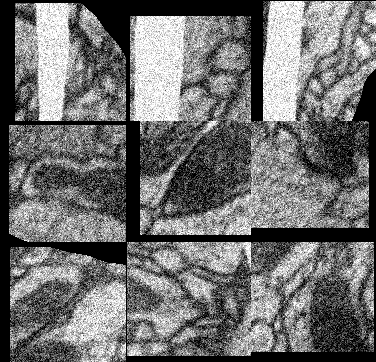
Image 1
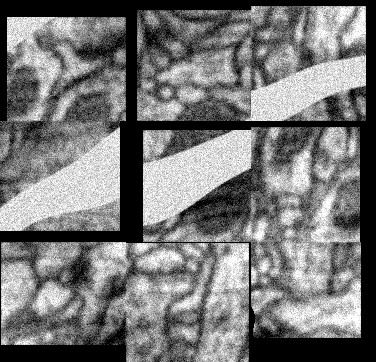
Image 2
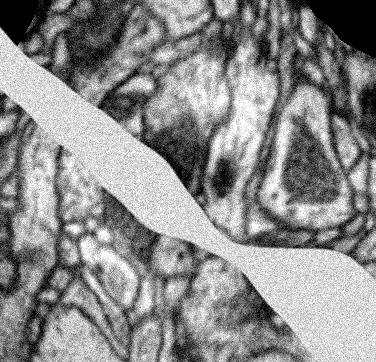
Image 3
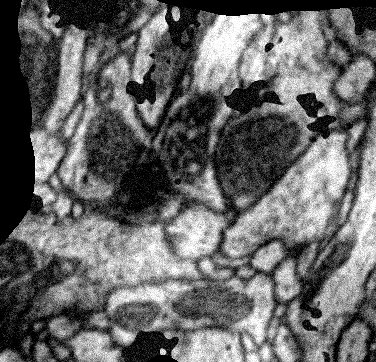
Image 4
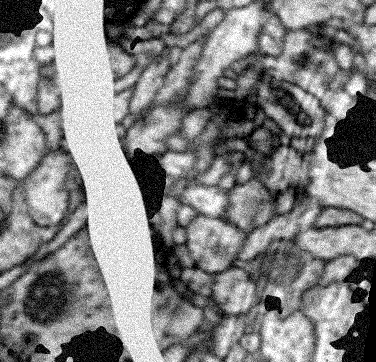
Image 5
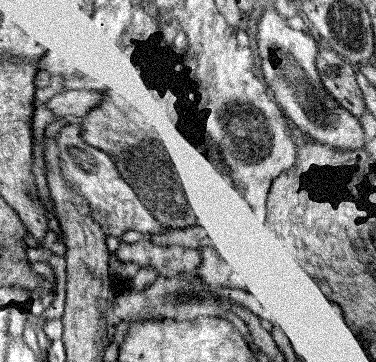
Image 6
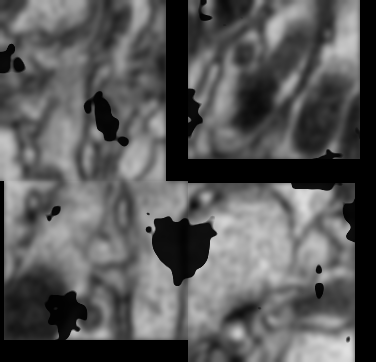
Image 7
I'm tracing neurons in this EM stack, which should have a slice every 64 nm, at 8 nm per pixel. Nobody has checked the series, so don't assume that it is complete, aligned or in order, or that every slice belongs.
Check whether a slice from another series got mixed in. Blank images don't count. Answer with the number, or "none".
5

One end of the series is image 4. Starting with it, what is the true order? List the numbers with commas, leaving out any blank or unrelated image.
4, 1, 7, 6, 2, 3

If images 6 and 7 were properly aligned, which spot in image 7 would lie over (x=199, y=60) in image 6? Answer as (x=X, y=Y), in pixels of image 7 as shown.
(x=13, y=226)

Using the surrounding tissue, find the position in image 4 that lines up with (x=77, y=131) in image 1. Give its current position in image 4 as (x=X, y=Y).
(x=135, y=261)

